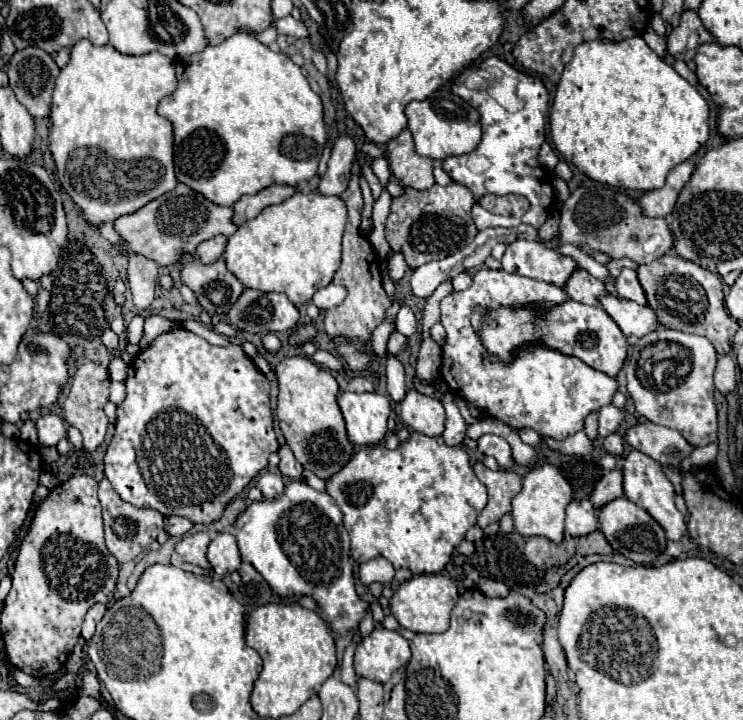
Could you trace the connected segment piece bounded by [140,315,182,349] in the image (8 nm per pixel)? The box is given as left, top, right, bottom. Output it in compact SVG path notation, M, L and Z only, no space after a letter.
M148 315L146 317L146 323L144 323L144 337L140 341L140 349L146 349L150 347L160 335L168 333L168 331L174 331L174 329L180 329L182 325L168 319L168 317L162 317L162 315Z

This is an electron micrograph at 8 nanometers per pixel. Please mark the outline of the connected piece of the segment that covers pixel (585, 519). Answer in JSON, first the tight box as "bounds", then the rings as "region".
{"bounds":[566,499,598,537],"region":[[[588,499],[572,501],[566,507],[566,533],[572,537],[582,537],[598,529],[594,507]]]}

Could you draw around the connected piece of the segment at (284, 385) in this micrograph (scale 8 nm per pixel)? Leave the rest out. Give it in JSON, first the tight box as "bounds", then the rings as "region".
{"bounds":[276,357,354,479],"region":[[[286,357],[276,367],[278,377],[278,407],[280,429],[294,457],[304,469],[314,471],[320,479],[328,479],[340,471],[352,457],[354,449],[346,437],[344,419],[336,403],[338,383],[330,371],[318,367],[308,357]]]}

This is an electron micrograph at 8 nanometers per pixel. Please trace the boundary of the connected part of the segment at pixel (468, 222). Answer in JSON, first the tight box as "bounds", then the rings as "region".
{"bounds":[384,183,478,267],"region":[[[450,183],[446,187],[442,185],[434,185],[426,191],[416,191],[412,187],[402,187],[404,193],[400,197],[394,197],[392,199],[392,205],[390,205],[390,215],[386,219],[386,227],[384,227],[384,237],[390,245],[390,249],[394,253],[402,253],[404,259],[406,259],[406,265],[408,267],[420,267],[428,261],[434,261],[434,259],[444,259],[448,255],[452,255],[452,251],[456,251],[460,247],[460,243],[468,243],[468,239],[474,239],[478,229],[470,217],[470,209],[474,205],[474,197],[470,193],[468,187],[460,185],[460,183]]]}

